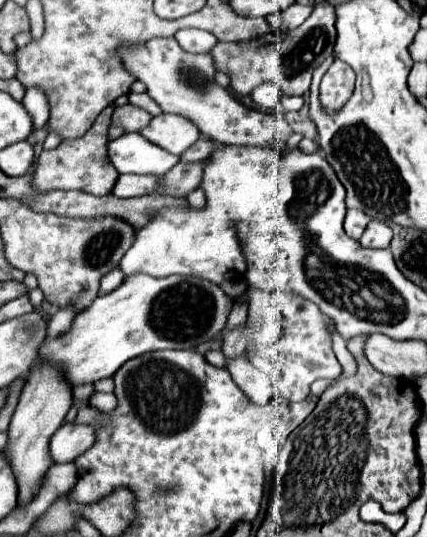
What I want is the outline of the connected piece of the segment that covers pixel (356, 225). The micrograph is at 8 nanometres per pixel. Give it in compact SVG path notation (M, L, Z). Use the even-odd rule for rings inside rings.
M349 209L349 211L347 211L347 217L345 217L345 223L343 223L345 233L347 233L351 239L361 239L361 235L363 235L363 231L365 231L365 227L367 227L369 221L371 221L371 219L369 219L363 211L359 211L359 209Z

